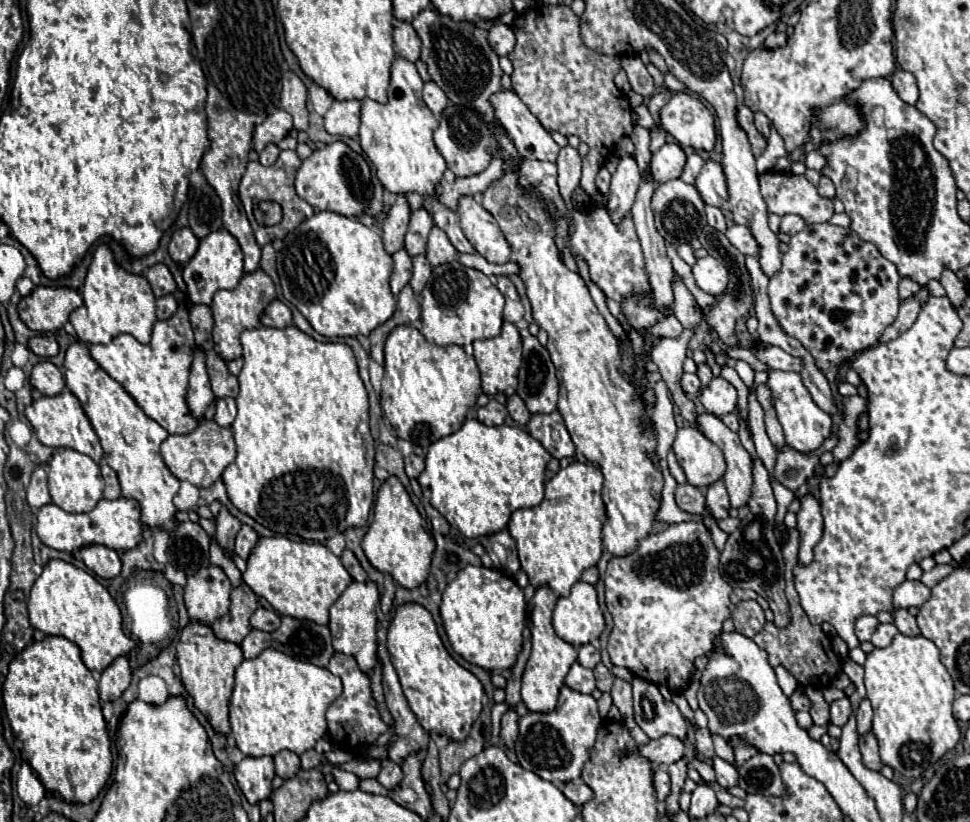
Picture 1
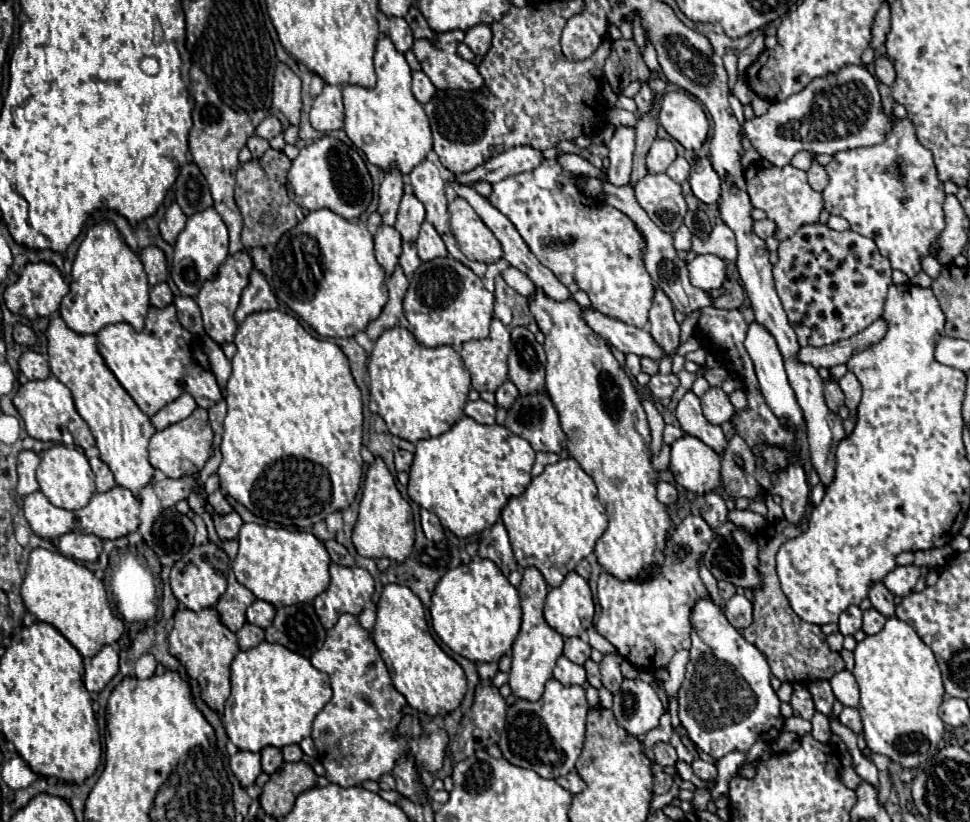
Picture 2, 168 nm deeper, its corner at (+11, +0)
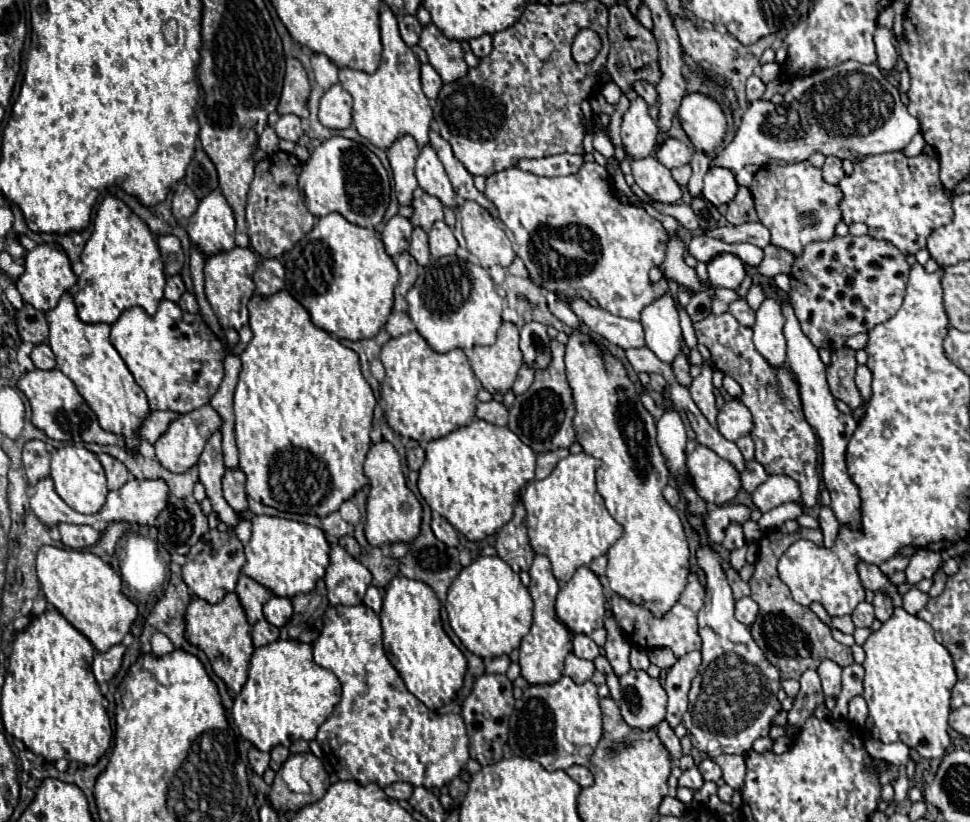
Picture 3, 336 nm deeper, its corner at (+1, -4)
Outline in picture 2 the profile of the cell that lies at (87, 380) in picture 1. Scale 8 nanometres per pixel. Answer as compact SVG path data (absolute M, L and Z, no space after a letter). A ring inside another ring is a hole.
M56 317L46 329L46 341L50 371L72 391L74 405L96 439L100 459L114 473L116 485L130 489L136 499L140 499L142 489L154 479L154 467L148 461L148 441L156 433L156 427L152 427L152 421L138 409L114 373L104 365L94 335L78 335Z

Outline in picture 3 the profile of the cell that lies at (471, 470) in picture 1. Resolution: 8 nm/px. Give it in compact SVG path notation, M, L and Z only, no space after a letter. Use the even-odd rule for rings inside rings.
M474 419L470 425L428 443L418 489L430 509L448 519L466 539L482 541L512 519L518 491L534 479L534 467L534 451L508 427Z

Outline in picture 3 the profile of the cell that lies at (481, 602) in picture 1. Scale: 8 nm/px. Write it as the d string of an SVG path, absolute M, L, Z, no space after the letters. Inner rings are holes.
M498 555L476 557L460 571L448 589L446 611L458 639L478 657L508 655L512 649L520 647L522 637L532 625L532 597L518 573L514 573Z

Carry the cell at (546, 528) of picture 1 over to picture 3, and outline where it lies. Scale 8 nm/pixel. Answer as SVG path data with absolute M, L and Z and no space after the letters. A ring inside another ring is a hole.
M570 453L558 461L546 479L526 485L522 493L522 501L528 511L526 527L530 545L536 553L550 559L554 577L562 583L568 581L578 567L588 567L592 559L604 555L622 537L622 527L612 519L604 499L596 491L594 473L598 467L600 463L592 455Z

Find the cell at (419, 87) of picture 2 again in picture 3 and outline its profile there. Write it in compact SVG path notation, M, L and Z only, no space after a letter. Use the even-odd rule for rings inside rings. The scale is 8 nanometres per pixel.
M424 63L422 65L422 89L424 89L426 97L428 99L436 99L440 87L442 87L440 75L434 71L434 67L430 67L428 63Z

